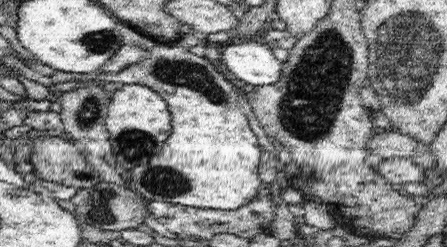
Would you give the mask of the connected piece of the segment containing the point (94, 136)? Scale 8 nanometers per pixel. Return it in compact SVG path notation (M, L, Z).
M91 80L87 85L81 85L80 81L77 83L79 86L63 91L58 98L62 106L60 118L64 130L80 147L87 144L87 158L99 156L99 158L104 158L108 164L115 165L115 157L113 157L113 150L110 146L110 135L108 131L104 130L111 93L105 91L103 81Z

